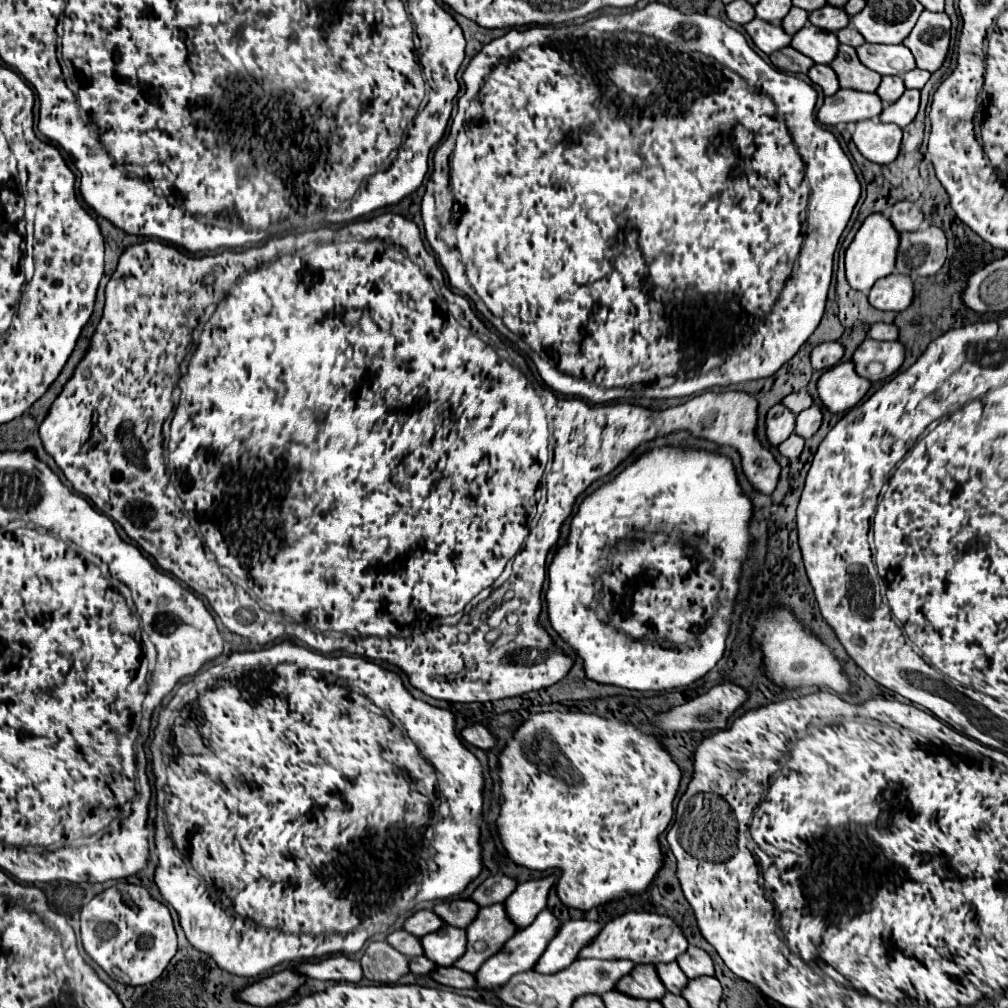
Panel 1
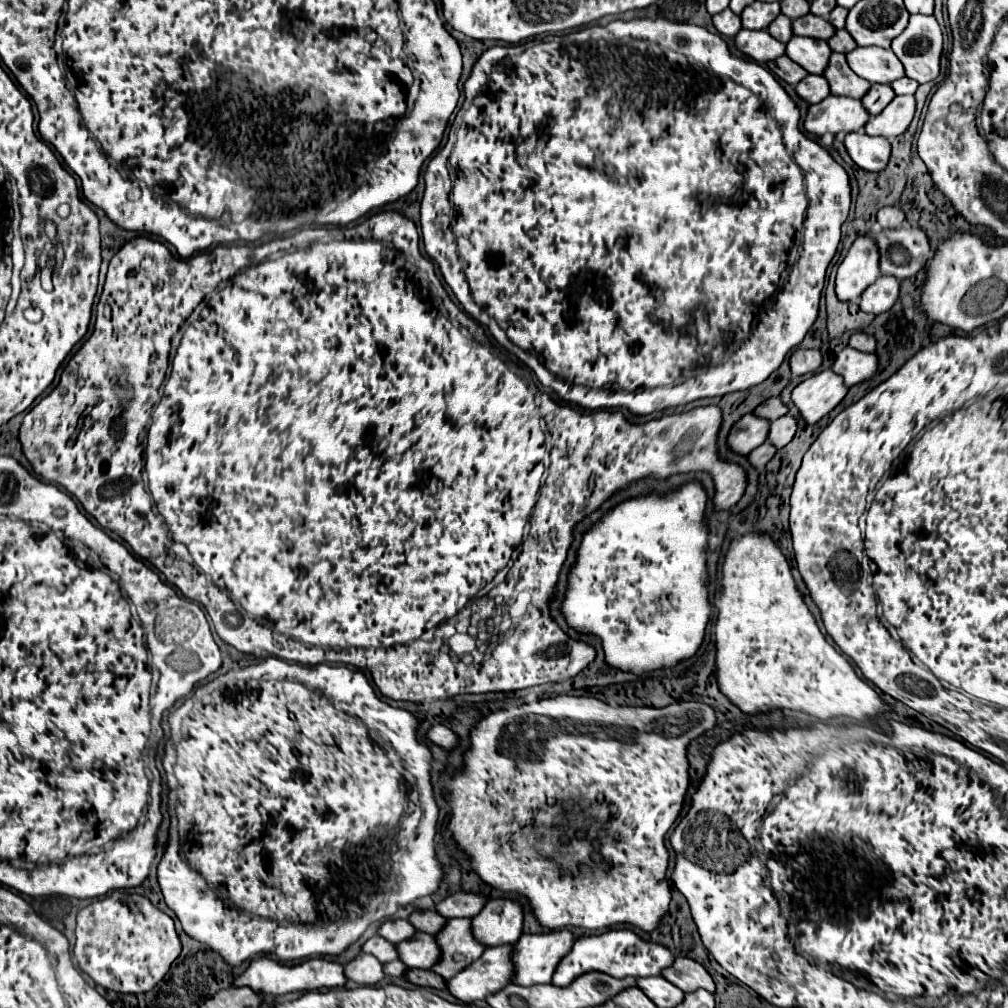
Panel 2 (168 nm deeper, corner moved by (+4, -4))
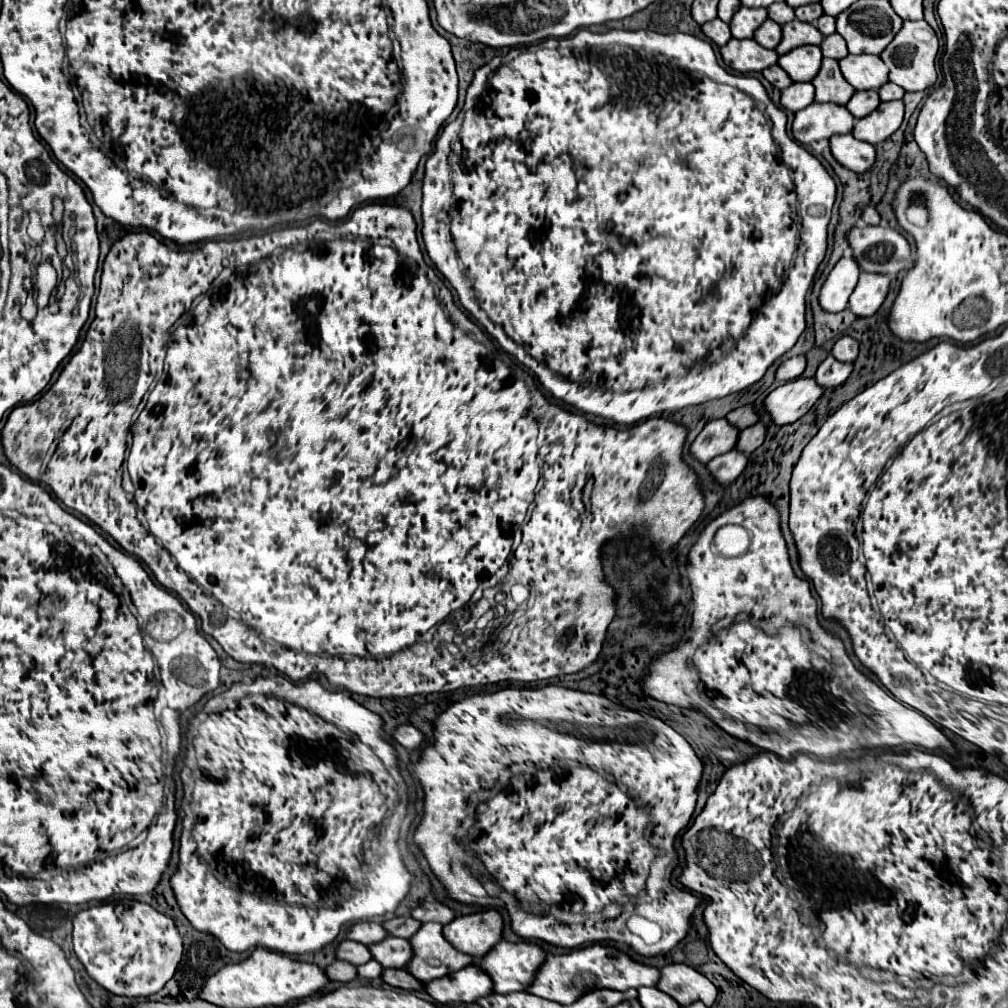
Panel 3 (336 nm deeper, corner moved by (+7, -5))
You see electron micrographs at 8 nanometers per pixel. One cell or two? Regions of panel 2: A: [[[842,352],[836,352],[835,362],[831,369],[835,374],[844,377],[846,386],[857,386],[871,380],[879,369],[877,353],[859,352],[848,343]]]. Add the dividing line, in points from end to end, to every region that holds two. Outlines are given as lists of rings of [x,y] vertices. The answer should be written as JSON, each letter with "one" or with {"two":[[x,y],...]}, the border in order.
{"A":"one"}

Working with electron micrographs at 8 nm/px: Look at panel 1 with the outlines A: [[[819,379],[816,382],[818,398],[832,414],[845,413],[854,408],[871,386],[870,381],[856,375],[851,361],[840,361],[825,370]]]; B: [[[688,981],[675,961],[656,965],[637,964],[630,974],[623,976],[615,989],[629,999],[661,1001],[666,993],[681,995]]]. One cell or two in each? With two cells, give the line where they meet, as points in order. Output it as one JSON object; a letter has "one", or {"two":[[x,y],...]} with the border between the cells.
{"A":"one","B":{"two":[[655,965],[657,977],[667,992]]}}

